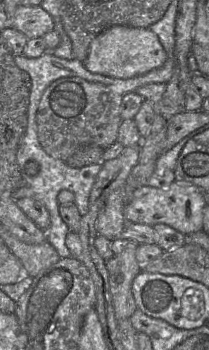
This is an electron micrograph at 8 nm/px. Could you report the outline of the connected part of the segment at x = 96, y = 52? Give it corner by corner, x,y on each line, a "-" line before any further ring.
112,26
98,34
90,44
84,67
91,73
129,79
161,67
167,60
158,36
149,28

